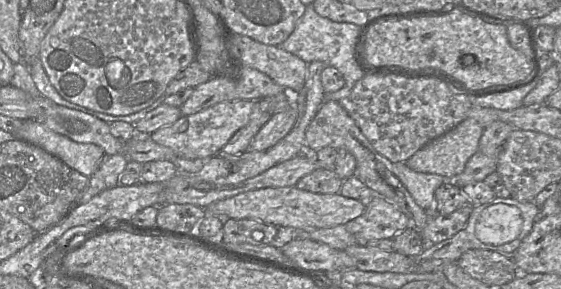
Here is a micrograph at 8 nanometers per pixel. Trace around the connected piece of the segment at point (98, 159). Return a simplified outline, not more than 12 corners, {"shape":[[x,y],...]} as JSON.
{"shape":[[35,119],[16,139],[42,148],[89,178],[105,156]]}

